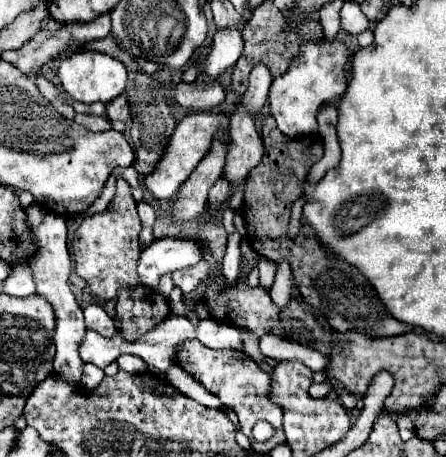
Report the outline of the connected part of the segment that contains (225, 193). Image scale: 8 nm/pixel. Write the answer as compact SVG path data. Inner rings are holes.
M219 179L215 183L215 187L211 187L211 191L209 191L209 211L211 213L219 211L227 199L229 199L229 183Z

